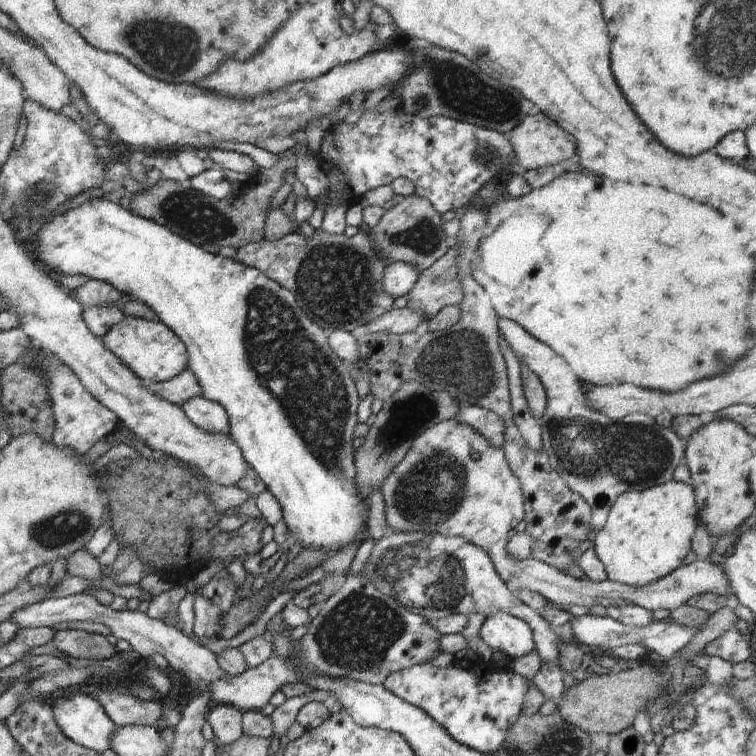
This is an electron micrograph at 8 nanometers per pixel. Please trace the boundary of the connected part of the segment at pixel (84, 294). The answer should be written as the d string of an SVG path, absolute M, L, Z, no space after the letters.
M98 279L88 280L84 285L74 290L72 294L84 309L86 307L116 305L116 302L119 302L124 296L123 293L110 283Z

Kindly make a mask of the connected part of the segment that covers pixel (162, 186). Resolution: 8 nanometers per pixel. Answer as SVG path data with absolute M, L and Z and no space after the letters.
M287 149L278 156L278 162L268 172L261 170L241 185L242 190L246 190L245 193L237 190L226 198L217 199L196 189L184 190L178 182L166 179L157 182L148 191L136 193L130 206L137 215L157 222L199 247L211 244L237 249L258 242L265 238L265 218L271 209L272 196L284 184L286 173L296 168L294 149Z

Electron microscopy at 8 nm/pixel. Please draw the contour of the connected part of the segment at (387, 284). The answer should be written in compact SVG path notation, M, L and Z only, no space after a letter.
M387 262L383 272L383 289L395 299L406 296L413 289L420 273L416 267L407 262Z

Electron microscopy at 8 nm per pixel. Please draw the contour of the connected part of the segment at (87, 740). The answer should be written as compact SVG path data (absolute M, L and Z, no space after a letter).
M74 694L70 698L48 702L56 722L68 738L98 754L112 750L111 734L117 729L117 724L95 698L88 694Z

